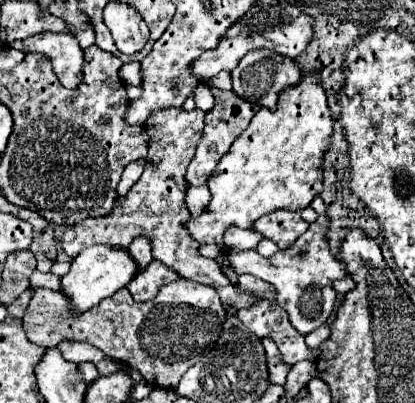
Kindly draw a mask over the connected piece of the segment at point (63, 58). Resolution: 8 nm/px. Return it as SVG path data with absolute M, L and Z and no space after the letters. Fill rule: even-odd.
M44 32L24 40L28 52L40 52L52 60L54 72L62 86L76 88L82 82L84 52L70 32Z

